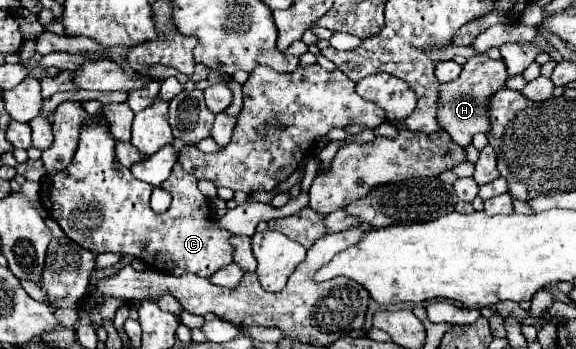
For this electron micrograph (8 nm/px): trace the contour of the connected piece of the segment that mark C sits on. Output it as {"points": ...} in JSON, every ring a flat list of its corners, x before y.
{"points":[[84,126,80,134,80,144,74,154,74,162,50,178,46,176,40,182,40,202,46,212,60,224,64,234,74,240,78,246,102,254,102,252,116,252,116,254,130,254,142,260,152,270,162,270,172,276,182,276,186,272,198,274,202,278,210,278,210,274,218,272,222,266,232,262,232,246,230,246,230,232,214,226,214,218,210,212,210,202,198,190,196,178,186,174,180,164,172,168,170,178,160,186,172,194,172,204,164,214,154,214,150,208,150,194,154,186,136,180,128,168,116,164,114,156,114,138,108,132,108,126]]}

